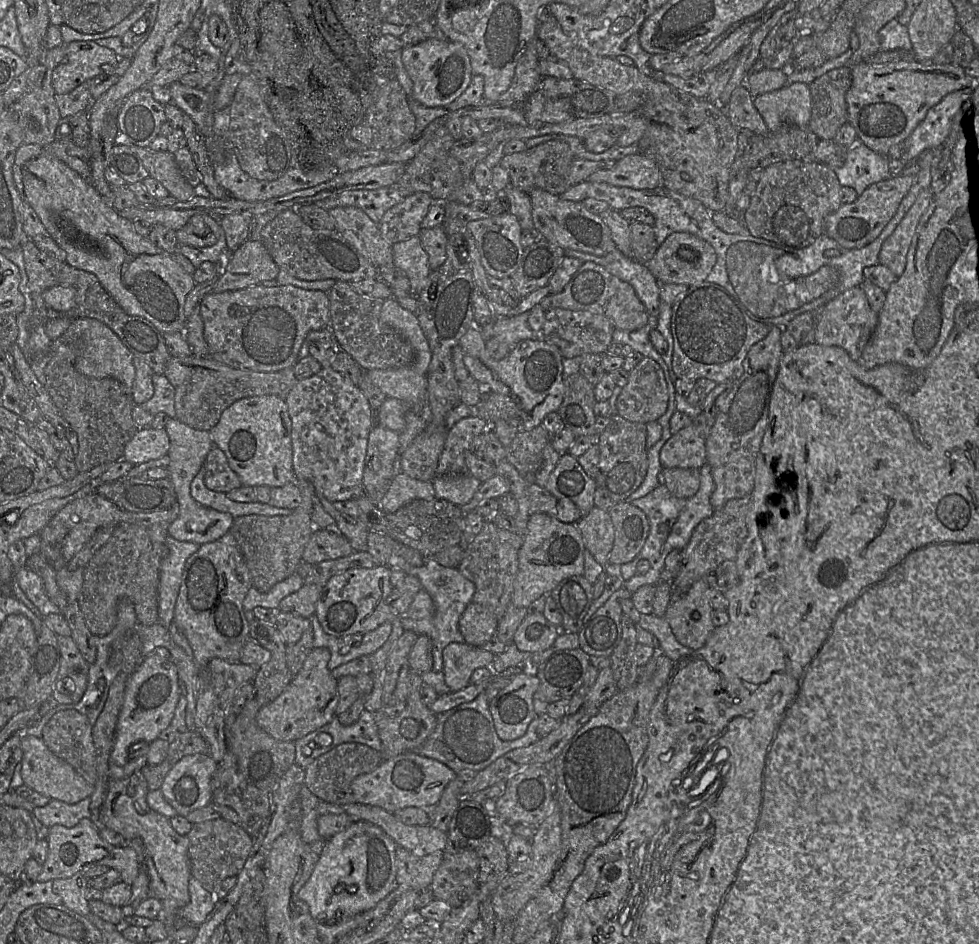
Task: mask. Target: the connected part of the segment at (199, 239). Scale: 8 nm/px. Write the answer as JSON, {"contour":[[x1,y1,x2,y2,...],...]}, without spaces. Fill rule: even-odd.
{"contour":[[198,213,176,232,177,241,179,245,193,248,211,247,218,242,221,229,214,217,207,213]]}

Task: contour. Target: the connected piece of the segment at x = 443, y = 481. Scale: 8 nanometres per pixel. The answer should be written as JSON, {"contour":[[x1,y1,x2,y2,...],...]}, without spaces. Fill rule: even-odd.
{"contour":[[469,473,436,476,433,480,438,499,464,506,471,501,482,482]]}

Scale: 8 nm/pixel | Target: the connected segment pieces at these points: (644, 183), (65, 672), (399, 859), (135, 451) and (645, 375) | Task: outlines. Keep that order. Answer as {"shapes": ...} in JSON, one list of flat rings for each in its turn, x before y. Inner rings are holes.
{"shapes":[[[641,152,623,157,610,169,595,171,586,181,633,189,652,189,663,184,655,161]],[[57,635,61,666,51,701,58,704,78,703,88,684,89,664,71,636]],[[396,847,396,885,407,886,419,892,429,889,433,876,444,857,444,852,416,855]],[[144,427,125,446,123,459,138,465,167,456,169,448,170,440,165,428]],[[651,358,643,359,629,372,627,384,622,388,617,401,617,414,630,422,647,424,657,421,668,407,668,390,664,372]]]}

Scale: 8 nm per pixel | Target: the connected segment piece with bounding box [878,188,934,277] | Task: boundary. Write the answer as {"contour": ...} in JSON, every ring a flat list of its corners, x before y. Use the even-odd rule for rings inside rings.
{"contour":[[930,188,922,189,895,230,882,243,878,262,887,266,896,277,900,277,905,269,907,252,917,225,933,196]]}

